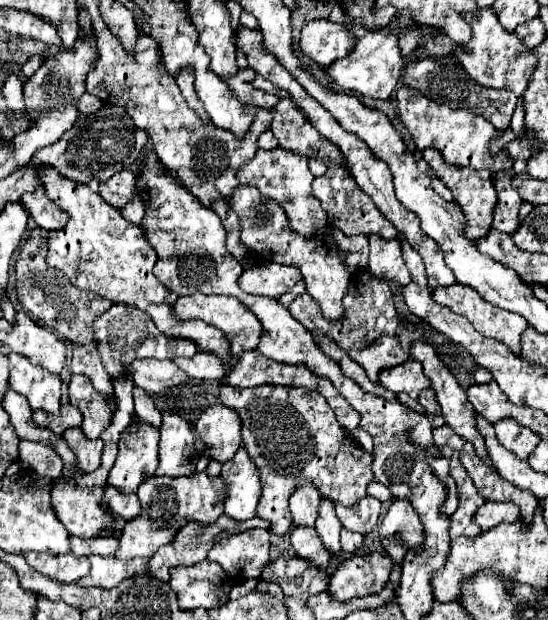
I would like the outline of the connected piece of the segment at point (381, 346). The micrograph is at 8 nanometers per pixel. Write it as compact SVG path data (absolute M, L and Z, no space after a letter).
M382 335L378 337L372 345L368 345L366 349L360 351L350 351L348 353L350 359L354 359L356 363L360 363L368 375L368 379L376 385L380 385L380 371L386 367L394 367L398 363L404 363L408 359L408 355L402 351L402 347L398 347L398 337L388 337Z

